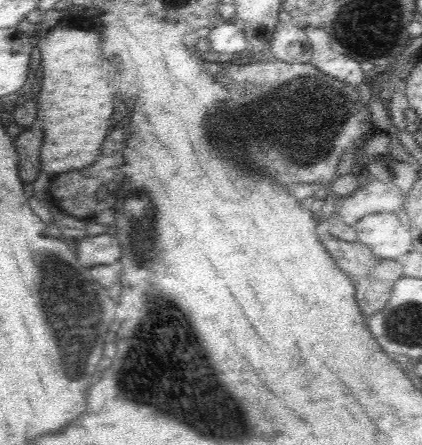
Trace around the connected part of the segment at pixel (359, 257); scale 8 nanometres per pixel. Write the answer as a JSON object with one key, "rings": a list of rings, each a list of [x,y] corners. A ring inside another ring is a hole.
{"rings":[[[330,233],[320,235],[320,241],[337,266],[353,281],[356,301],[362,315],[367,319],[370,315],[378,313],[380,309],[384,309],[394,284],[403,276],[403,265],[396,260],[383,260],[376,257],[367,245],[358,241],[354,243],[342,241]]]}

